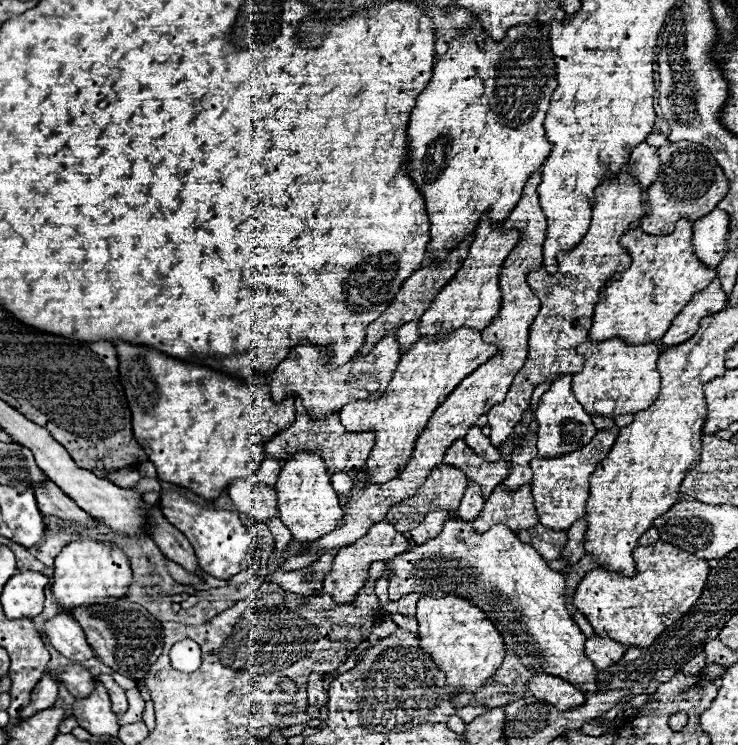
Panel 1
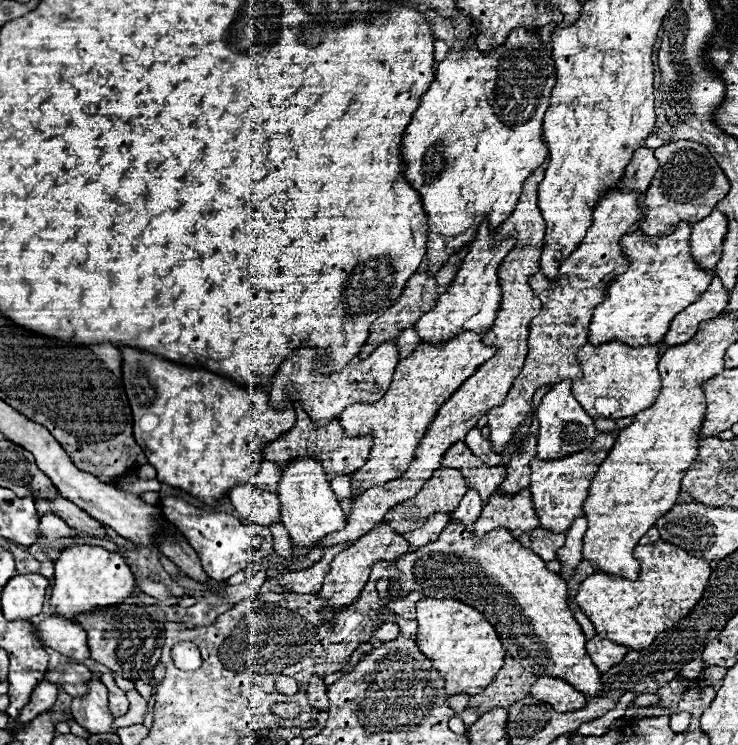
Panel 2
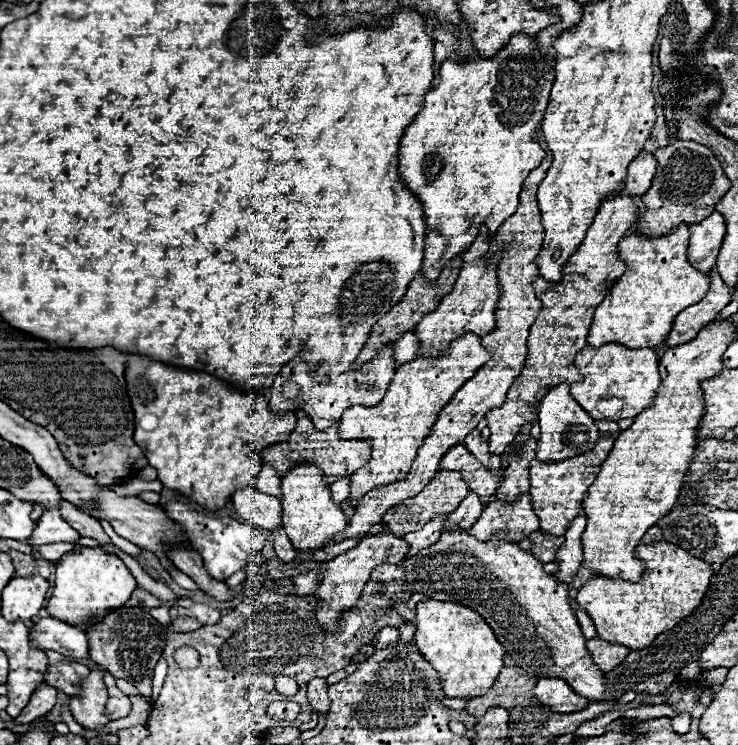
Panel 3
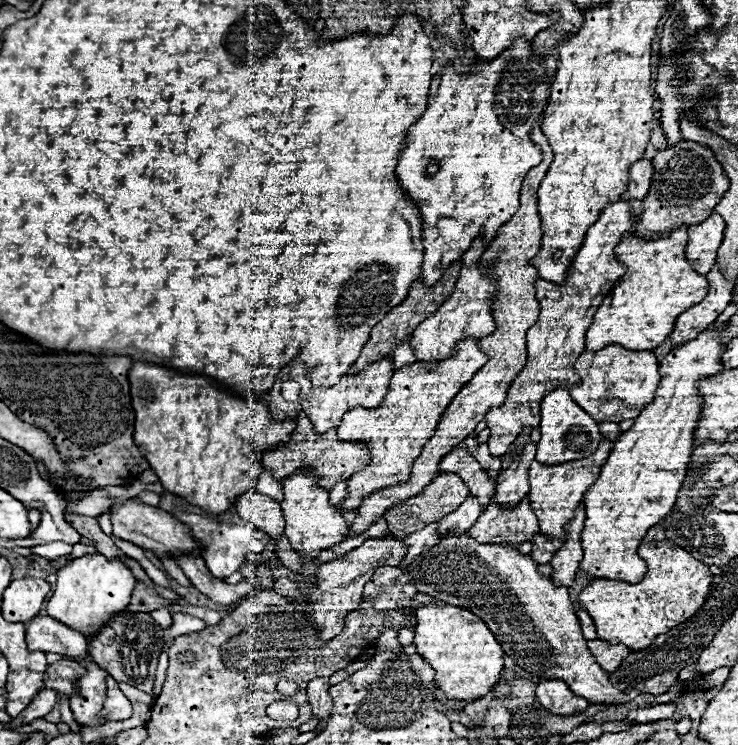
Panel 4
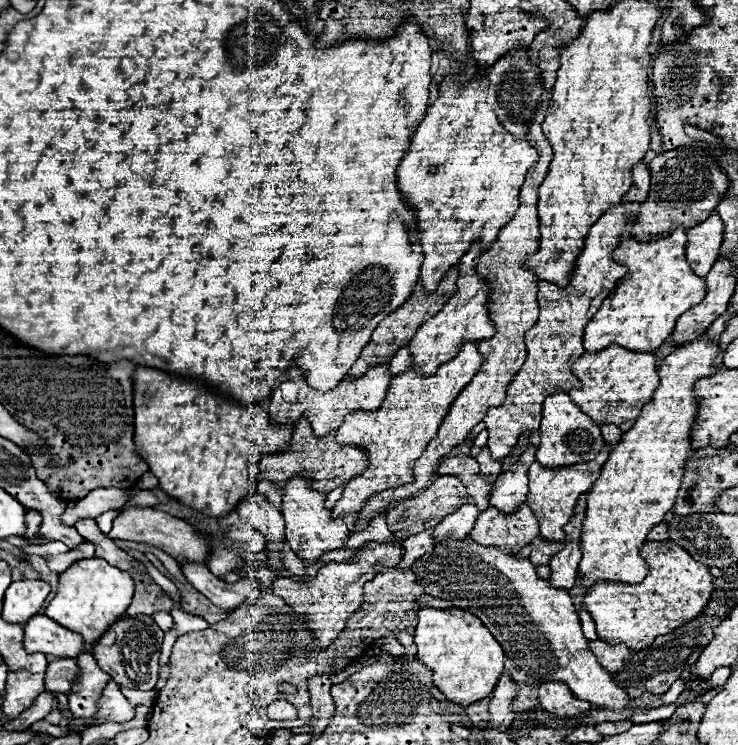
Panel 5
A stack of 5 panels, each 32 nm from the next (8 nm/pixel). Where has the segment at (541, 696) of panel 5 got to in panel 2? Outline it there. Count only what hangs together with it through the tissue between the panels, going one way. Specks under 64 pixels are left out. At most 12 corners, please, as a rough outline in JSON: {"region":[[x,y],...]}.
{"region":[[542,676],[530,692],[556,712],[584,708],[586,698],[560,678]]}

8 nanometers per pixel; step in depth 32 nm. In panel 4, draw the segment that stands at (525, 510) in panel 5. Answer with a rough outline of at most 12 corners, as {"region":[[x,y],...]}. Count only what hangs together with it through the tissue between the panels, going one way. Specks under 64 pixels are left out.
{"region":[[528,498],[504,510],[490,504],[468,532],[480,544],[532,540],[538,520]]}

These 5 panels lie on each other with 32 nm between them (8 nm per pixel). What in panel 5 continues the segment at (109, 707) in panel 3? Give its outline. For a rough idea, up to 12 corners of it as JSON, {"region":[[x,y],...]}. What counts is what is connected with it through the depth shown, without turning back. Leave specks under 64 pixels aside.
{"region":[[114,680],[102,692],[96,720],[128,722],[134,706]]}

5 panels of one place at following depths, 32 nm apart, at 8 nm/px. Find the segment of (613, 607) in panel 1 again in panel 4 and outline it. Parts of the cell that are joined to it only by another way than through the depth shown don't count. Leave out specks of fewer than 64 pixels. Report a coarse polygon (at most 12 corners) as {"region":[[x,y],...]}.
{"region":[[670,540],[642,544],[642,582],[578,596],[598,636],[632,650],[704,606],[710,566]]}

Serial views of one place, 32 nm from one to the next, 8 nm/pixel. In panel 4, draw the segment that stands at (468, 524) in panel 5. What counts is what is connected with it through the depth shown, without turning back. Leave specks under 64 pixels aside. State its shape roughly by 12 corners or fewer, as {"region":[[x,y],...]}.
{"region":[[468,496],[440,520],[438,536],[468,532],[480,516],[480,504]]}

